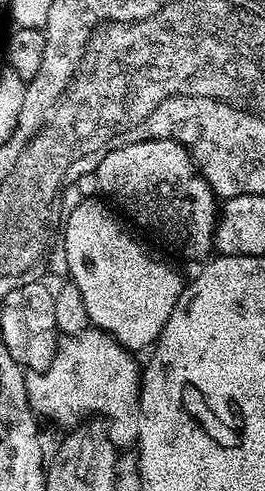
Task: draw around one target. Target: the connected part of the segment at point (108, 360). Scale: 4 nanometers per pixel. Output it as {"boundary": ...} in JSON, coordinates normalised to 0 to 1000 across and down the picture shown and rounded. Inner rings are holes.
{"boundary":[[[343,662],[283,682],[238,682],[196,743],[166,758],[98,764],[113,835],[147,849],[208,853],[234,874],[275,874],[328,849],[381,849],[411,868],[434,912],[502,912],[536,864],[521,823],[536,758],[506,731],[517,729],[374,666]]]}

